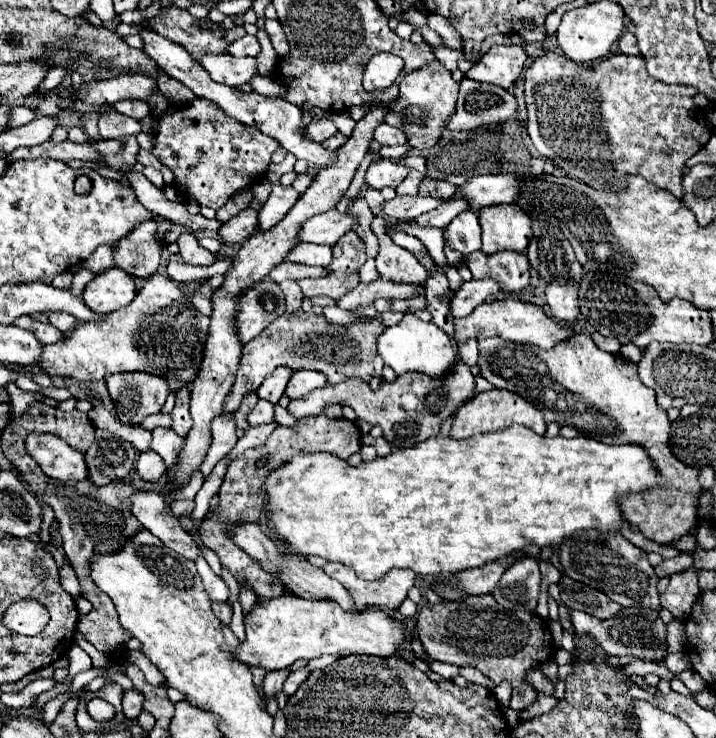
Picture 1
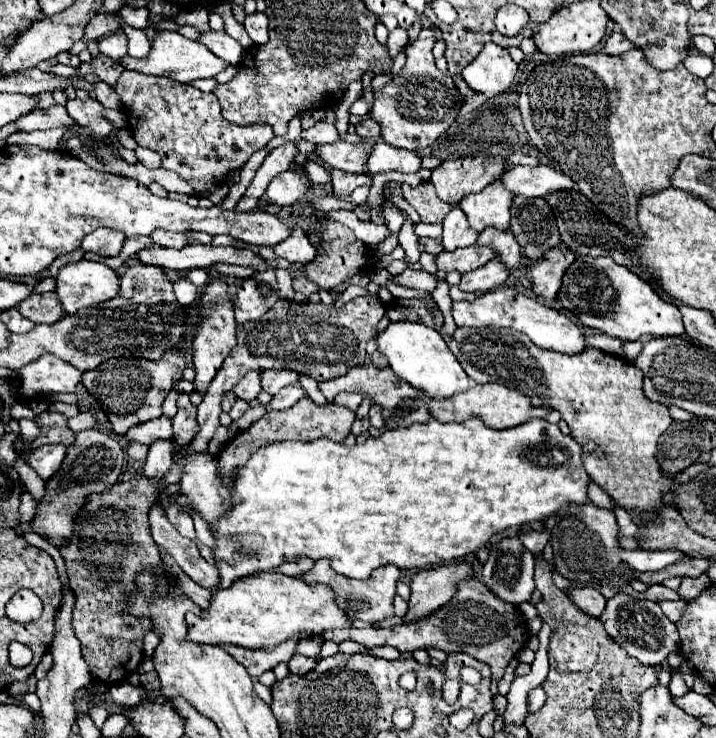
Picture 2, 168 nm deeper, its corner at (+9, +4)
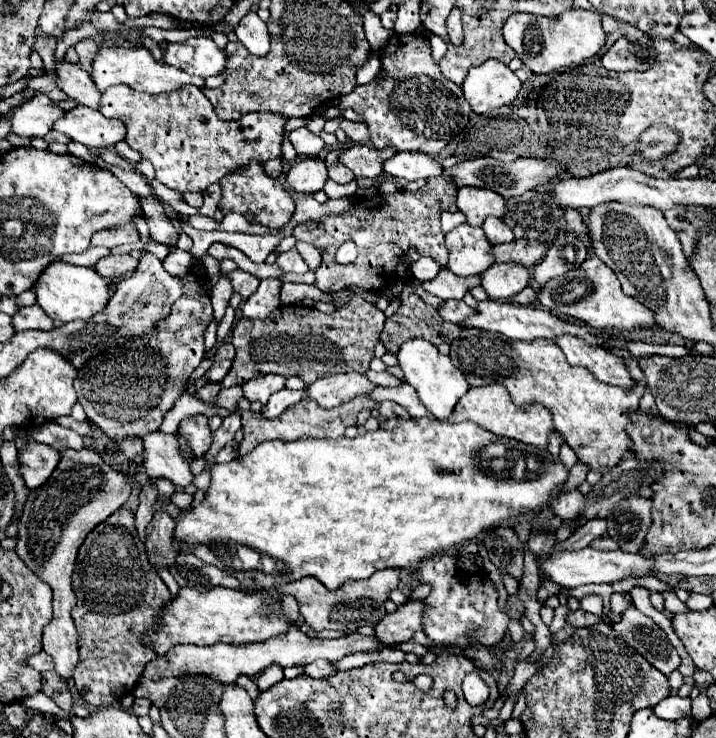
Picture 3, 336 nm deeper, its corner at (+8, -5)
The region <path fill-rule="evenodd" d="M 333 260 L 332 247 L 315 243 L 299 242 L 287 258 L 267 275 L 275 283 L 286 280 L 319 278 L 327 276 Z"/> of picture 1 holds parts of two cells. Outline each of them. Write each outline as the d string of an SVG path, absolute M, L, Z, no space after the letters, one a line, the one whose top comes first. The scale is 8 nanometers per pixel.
M299 242L288 253L286 261L301 265L315 266L330 269L333 260L332 247L315 243Z
M282 261L276 265L275 269L267 275L267 279L271 279L275 283L283 283L286 280L300 280L305 278L319 278L327 276L329 269L308 265L301 265L300 263L292 263L289 261Z

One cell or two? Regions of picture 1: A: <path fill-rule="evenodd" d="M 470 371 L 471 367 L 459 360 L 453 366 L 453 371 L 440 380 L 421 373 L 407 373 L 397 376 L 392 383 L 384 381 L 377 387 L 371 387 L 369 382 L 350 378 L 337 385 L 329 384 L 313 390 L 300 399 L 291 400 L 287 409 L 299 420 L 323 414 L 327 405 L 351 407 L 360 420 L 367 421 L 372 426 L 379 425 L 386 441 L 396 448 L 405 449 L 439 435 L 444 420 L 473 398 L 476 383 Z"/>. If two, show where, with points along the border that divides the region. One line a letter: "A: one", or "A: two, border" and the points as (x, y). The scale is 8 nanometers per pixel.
A: one

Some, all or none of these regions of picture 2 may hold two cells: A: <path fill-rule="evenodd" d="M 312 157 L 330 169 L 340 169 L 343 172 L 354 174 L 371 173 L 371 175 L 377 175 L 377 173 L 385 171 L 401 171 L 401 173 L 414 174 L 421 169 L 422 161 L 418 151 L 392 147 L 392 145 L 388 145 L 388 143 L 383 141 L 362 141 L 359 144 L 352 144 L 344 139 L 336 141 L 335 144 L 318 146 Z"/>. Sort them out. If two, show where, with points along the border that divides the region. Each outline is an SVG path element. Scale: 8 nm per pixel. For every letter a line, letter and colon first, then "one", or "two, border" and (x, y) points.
A: two, border (374, 142), (366, 159), (367, 172)

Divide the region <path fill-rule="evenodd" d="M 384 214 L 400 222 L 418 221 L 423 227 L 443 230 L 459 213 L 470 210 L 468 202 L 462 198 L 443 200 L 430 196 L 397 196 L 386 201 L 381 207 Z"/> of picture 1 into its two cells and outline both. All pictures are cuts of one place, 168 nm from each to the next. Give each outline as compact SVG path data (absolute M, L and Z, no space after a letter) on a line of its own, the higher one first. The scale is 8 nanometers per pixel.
M397 196L391 201L383 203L381 209L388 217L398 219L400 222L418 221L422 214L433 211L443 204L445 204L445 200L430 196Z
M451 198L451 200L445 200L445 204L438 206L437 209L422 214L420 224L423 227L443 230L454 220L454 217L467 210L470 210L470 206L465 199Z

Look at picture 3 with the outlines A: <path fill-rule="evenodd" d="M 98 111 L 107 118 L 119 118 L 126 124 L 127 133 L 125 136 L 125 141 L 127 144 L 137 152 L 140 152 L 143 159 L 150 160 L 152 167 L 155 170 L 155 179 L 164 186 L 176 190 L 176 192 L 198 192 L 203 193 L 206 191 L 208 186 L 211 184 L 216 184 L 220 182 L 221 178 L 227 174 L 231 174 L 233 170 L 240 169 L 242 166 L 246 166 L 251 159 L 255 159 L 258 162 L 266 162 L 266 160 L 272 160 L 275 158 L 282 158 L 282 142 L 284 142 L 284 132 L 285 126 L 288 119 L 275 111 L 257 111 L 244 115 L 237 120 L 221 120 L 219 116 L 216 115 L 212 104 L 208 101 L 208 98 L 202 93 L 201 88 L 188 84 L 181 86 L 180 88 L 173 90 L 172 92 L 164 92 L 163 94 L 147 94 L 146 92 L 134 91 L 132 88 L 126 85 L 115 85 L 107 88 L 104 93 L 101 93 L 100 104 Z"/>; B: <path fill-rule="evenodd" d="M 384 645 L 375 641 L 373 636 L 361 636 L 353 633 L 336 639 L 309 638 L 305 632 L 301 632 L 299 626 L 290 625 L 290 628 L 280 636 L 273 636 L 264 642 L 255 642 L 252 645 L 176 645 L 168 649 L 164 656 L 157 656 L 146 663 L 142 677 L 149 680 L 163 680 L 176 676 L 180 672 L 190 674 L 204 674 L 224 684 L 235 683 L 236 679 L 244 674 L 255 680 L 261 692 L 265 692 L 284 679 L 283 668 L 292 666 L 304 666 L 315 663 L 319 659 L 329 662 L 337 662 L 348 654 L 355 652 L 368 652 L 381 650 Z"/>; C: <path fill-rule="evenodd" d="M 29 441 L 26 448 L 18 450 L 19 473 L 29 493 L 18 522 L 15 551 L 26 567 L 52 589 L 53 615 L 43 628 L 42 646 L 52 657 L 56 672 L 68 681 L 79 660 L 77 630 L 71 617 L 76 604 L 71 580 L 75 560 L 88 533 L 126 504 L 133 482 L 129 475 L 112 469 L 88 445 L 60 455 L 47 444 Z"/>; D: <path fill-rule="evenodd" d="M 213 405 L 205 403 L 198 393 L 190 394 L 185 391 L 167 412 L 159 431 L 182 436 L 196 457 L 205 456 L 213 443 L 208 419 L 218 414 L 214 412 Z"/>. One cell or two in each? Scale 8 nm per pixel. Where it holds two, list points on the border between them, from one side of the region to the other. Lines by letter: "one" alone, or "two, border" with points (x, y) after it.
A: one
B: two, border (283, 667), (279, 663), (274, 662), (268, 665), (255, 679)
C: two, border (61, 455), (51, 474), (29, 491)
D: two, border (208, 417), (202, 414), (186, 417), (178, 425), (177, 433)

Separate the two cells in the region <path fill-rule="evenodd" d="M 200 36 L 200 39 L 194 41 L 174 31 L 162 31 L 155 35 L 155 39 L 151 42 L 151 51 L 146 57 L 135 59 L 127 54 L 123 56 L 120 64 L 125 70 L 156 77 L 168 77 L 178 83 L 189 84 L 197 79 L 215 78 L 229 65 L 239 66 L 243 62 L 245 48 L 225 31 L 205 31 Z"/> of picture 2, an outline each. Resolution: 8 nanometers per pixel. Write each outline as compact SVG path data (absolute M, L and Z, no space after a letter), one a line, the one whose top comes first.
M205 31L200 35L200 42L207 46L212 53L227 61L230 65L239 66L243 62L245 48L239 41L227 35L225 31Z
M162 31L155 35L151 42L151 51L144 58L131 57L124 55L120 64L125 70L137 71L144 75L156 77L168 77L178 83L191 83L197 79L215 78L219 72L225 71L230 65L227 61L220 59L203 42L187 39L183 35L174 31Z

